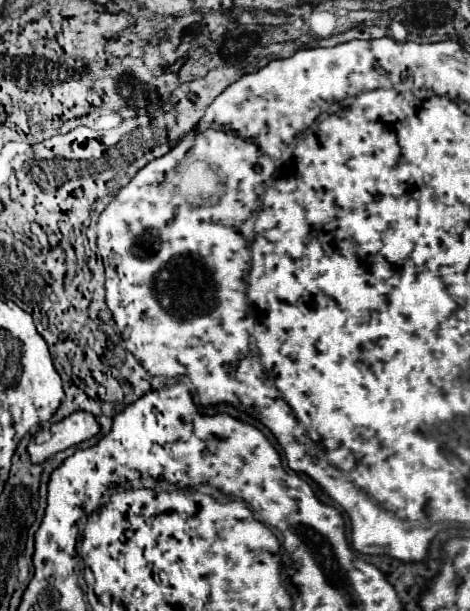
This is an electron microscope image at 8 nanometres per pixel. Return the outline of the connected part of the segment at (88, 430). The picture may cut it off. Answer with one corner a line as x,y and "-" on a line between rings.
76,411
50,427
48,441
44,443
30,441
28,447
30,459
34,459
34,463
44,463
48,457
56,455
58,451
64,451
86,439
92,439
94,435
98,435
98,431
100,431
100,423
92,413

